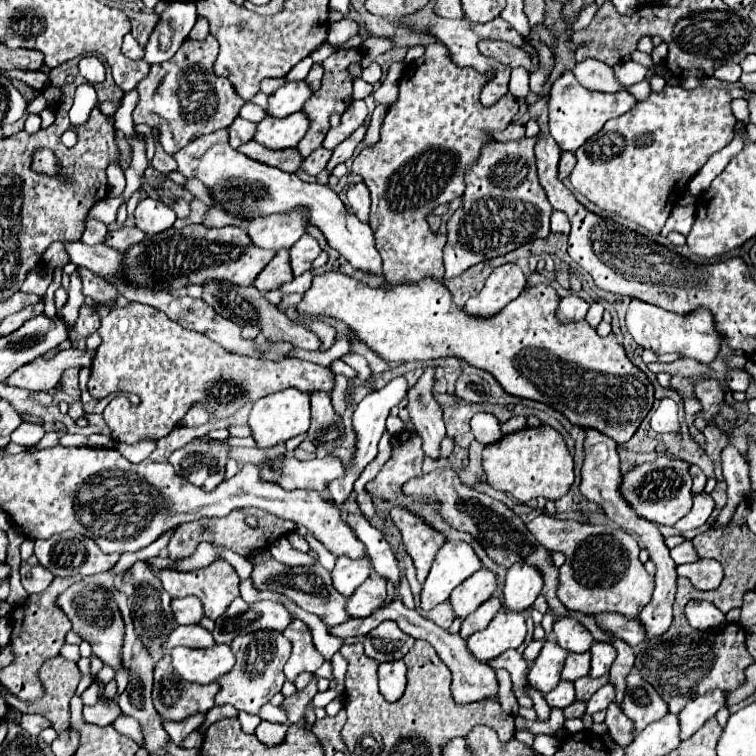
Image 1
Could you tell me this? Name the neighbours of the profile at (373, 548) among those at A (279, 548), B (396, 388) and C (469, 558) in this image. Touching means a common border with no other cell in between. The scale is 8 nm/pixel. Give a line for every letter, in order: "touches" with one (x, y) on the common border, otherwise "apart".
A: apart
B: touches (345, 498)
C: apart

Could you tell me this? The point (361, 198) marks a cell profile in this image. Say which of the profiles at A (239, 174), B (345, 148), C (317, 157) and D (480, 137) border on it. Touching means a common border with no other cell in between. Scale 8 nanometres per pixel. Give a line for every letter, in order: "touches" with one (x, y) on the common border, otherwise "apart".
A: touches (355, 214)
B: apart
C: apart
D: touches (370, 200)

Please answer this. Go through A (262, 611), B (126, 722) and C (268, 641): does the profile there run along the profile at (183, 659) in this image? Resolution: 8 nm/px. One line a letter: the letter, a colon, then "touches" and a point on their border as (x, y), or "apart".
A: touches (222, 643)
B: apart
C: touches (233, 664)

